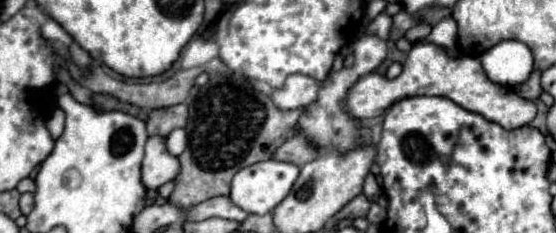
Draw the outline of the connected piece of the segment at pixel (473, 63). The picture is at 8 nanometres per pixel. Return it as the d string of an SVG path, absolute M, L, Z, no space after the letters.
M423 40L413 44L405 64L403 64L403 72L397 78L389 80L377 72L363 76L349 90L349 94L345 98L345 108L355 118L375 118L375 116L381 116L397 100L403 100L409 96L445 96L445 98L453 100L455 104L463 106L465 110L477 112L477 114L485 116L489 122L497 122L505 130L515 130L515 128L527 126L537 114L537 106L533 100L521 98L519 94L515 94L513 88L505 88L499 84L493 86L493 82L485 76L481 62L477 58L473 58L473 56L453 58L447 54L447 50L443 46L423 42Z

